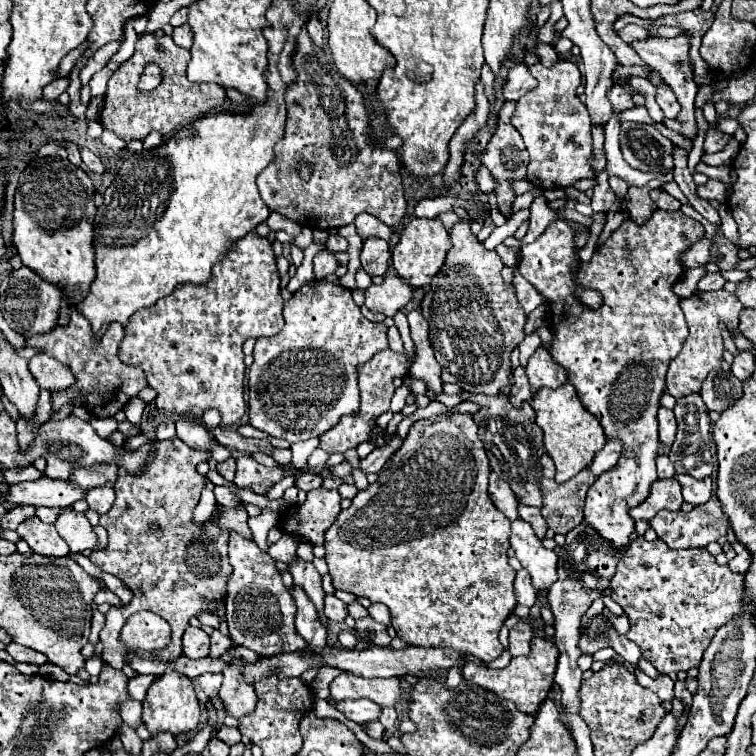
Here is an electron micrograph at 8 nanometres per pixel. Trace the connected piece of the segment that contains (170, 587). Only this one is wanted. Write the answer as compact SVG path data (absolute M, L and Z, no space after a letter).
M170 438L150 442L150 454L142 472L130 474L126 468L118 468L118 480L114 484L116 502L100 516L100 524L108 532L108 546L90 556L102 572L118 576L134 594L128 606L112 607L106 613L106 624L100 632L100 642L104 646L102 656L112 668L122 668L124 654L128 654L120 644L120 632L130 614L140 610L162 612L160 616L170 624L172 636L168 646L156 652L156 658L178 658L182 654L182 634L190 618L200 612L210 612L204 598L218 602L226 596L226 582L232 574L228 562L230 534L216 522L224 510L214 508L204 524L196 524L192 514L194 502L198 504L200 492L208 482L206 476L196 470L196 464L208 458L208 452L188 448L180 438Z

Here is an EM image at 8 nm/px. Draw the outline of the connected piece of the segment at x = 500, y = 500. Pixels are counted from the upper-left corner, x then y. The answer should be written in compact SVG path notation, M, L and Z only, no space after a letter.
M494 472L490 474L490 488L488 488L488 492L490 492L490 498L492 498L492 502L494 502L494 506L500 510L500 512L504 512L506 516L508 516L508 520L518 520L520 516L518 516L518 502L516 502L516 496L514 496L514 492L510 490L510 486L504 482L504 480L500 480Z

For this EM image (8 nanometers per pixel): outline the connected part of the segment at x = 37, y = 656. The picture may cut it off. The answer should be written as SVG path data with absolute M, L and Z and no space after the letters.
M16 642L8 644L8 646L6 646L6 652L8 652L14 660L18 660L18 662L28 662L28 664L36 664L36 666L42 666L42 664L48 662L46 656L42 656L40 652L34 652L32 648L24 648L24 646L16 644Z

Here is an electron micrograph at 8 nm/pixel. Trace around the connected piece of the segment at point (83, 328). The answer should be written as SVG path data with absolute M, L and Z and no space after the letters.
M72 310L70 324L66 328L58 326L54 332L48 332L46 336L26 336L26 346L42 348L46 354L54 356L62 364L68 364L76 376L74 388L68 388L66 392L52 394L52 404L56 410L60 410L62 404L72 402L74 396L78 396L88 408L94 408L94 416L108 418L114 416L118 410L122 410L132 396L136 396L142 388L146 388L146 374L140 368L128 366L118 358L118 348L124 338L124 326L118 322L112 322L106 330L106 334L98 340L92 334L90 322L76 310Z

